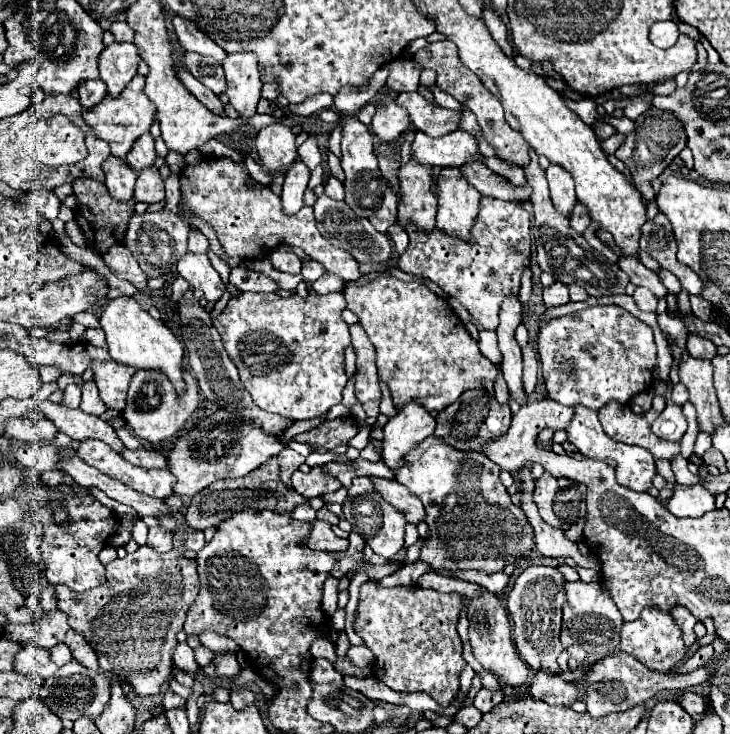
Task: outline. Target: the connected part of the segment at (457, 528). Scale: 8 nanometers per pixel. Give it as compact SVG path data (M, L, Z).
M428 436L424 442L416 444L406 456L404 466L396 468L394 472L400 484L404 484L412 494L416 494L426 508L426 524L430 528L430 538L424 540L424 548L420 560L432 564L436 570L450 568L450 570L484 570L484 572L498 572L504 570L506 564L518 562L522 554L534 544L534 532L524 512L510 502L506 486L500 482L500 468L490 458L476 450L456 450L444 440L436 436Z

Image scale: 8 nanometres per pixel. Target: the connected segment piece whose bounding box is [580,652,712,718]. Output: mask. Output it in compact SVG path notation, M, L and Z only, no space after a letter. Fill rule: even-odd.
M620 652L620 654L610 654L602 662L592 666L586 680L582 680L580 684L586 690L586 700L584 702L588 706L588 714L598 718L598 716L604 716L604 714L624 712L624 710L630 710L632 706L644 704L646 700L650 700L660 690L694 690L696 686L702 686L704 682L708 682L710 676L712 676L710 666L702 666L702 668L698 668L690 674L682 674L682 676L652 672L652 670L644 668L644 664L636 662L636 658L632 658L630 654Z

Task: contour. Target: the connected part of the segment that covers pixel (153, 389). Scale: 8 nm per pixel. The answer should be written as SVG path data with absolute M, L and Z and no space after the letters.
M184 368L184 382L186 382L186 392L184 396L180 396L176 394L172 382L164 378L164 374L156 370L136 370L128 388L126 410L122 414L136 436L148 442L160 442L160 440L174 438L176 432L184 428L184 422L196 412L198 406L198 382L186 368Z

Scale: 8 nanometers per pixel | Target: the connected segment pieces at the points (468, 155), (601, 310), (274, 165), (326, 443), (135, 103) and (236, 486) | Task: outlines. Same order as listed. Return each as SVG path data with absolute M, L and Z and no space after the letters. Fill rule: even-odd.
M456 130L442 138L428 138L418 132L412 144L412 158L432 166L464 166L464 162L484 162L472 134Z
M598 304L574 314L548 320L540 328L538 350L548 396L564 406L584 404L592 410L600 410L600 406L604 406L610 400L628 404L632 396L644 392L652 384L652 368L656 362L656 344L652 328L614 304Z
M282 122L270 124L270 126L260 130L258 136L256 136L256 148L258 148L258 154L260 154L260 164L268 172L286 170L298 158L294 134Z
M346 416L346 418L336 418L336 420L324 420L318 428L304 434L296 434L292 440L310 444L314 450L318 448L334 450L340 444L348 444L354 438L354 434L358 434L356 418Z
M134 76L132 82L128 82L128 86L120 92L120 96L116 98L104 96L104 100L98 102L96 106L82 108L82 118L86 120L86 124L92 126L94 132L110 144L110 152L116 158L126 158L136 138L140 138L144 132L150 130L154 116L156 116L156 106L144 94L144 76Z
M270 458L264 466L260 466L258 470L242 476L242 478L230 478L230 480L218 480L210 486L206 486L204 490L200 490L200 494L196 494L190 502L190 506L184 512L184 520L186 526L190 530L206 530L208 526L218 526L218 522L226 520L230 514L240 512L244 508L254 508L254 510L272 510L272 512L292 512L298 504L306 502L304 496L300 496L296 490L288 490L280 478L278 478L278 460Z

